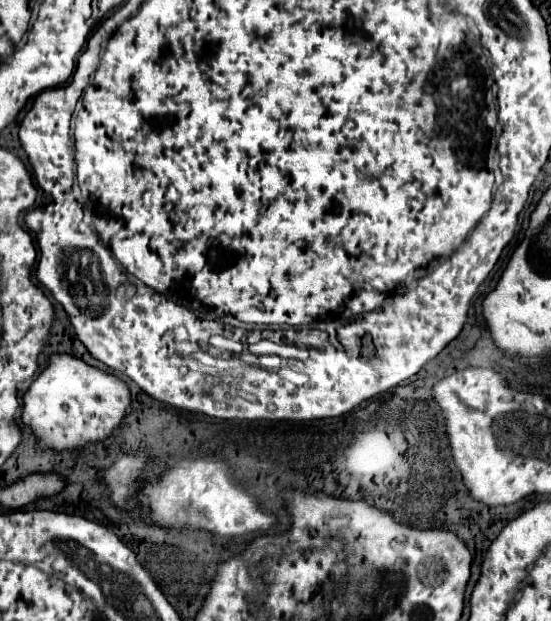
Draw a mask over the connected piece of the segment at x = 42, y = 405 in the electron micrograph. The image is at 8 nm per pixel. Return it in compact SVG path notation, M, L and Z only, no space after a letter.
M51 354L47 368L23 394L21 420L31 428L37 448L65 452L107 440L121 426L129 406L131 392L123 380L71 354Z

